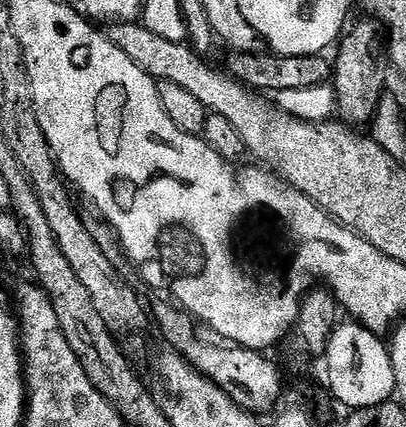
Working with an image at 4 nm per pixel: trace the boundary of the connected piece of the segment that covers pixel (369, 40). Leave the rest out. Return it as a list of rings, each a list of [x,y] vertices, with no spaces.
[[[372,17],[361,18],[361,21],[354,24],[342,35],[340,42],[337,46],[337,58],[333,60],[333,85],[335,87],[335,100],[336,100],[336,113],[338,117],[346,124],[350,126],[358,126],[357,124],[363,124],[363,126],[368,125],[373,121],[373,117],[378,108],[378,102],[381,95],[384,93],[385,76],[377,68],[375,62],[375,56],[373,50],[375,44],[380,43],[383,34],[382,26],[378,21]]]

